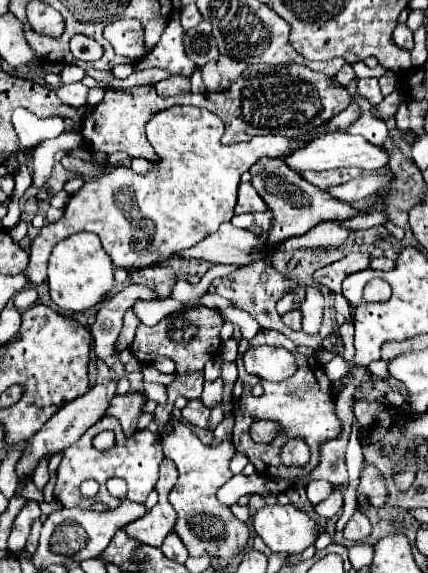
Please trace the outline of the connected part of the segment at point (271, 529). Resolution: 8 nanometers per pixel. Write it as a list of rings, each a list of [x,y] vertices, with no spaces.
[[[293,504],[265,506],[251,516],[253,530],[273,552],[299,554],[317,540],[317,524]]]

